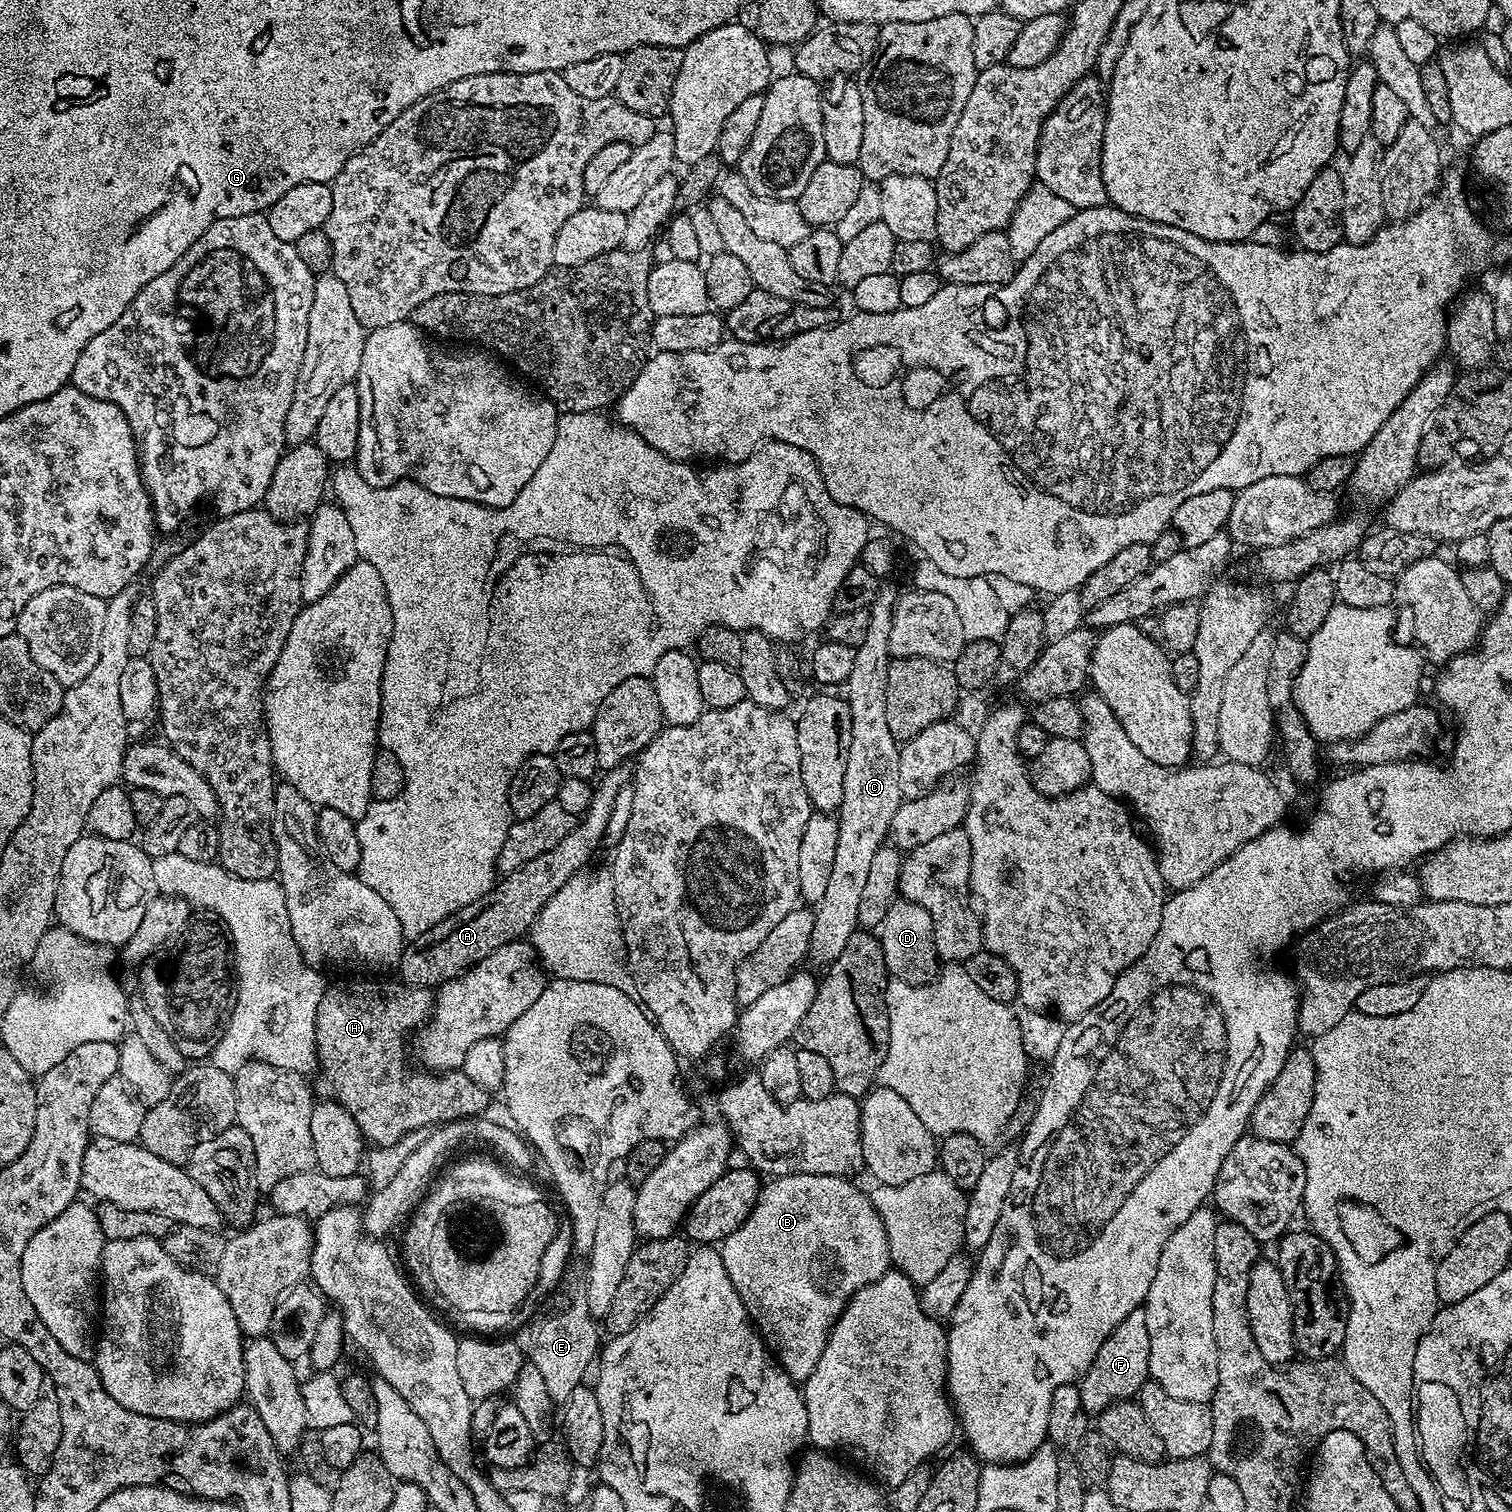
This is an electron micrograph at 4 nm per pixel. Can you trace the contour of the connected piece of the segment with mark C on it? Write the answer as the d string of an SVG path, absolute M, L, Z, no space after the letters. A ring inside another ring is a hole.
M892 582L881 585L871 608L868 609L868 625L862 642L856 647L850 678L842 685L843 695L850 706L850 750L846 754L846 778L842 786L842 802L838 809L838 842L834 850L834 866L830 866L830 882L826 886L826 894L822 894L814 904L812 933L808 939L808 956L816 959L821 966L832 964L834 958L838 958L838 954L842 954L846 947L846 938L850 938L850 934L857 931L858 902L862 899L862 889L870 870L870 861L889 839L888 827L902 802L898 786L898 758L901 745L894 738L894 734L890 734L890 726L886 723L886 674L890 663L890 626L900 592L888 583Z

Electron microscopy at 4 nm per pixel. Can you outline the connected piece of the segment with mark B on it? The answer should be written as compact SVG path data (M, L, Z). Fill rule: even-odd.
M795 1172L789 1176L769 1179L761 1187L760 1197L756 1200L756 1205L750 1210L746 1222L742 1222L742 1226L738 1226L738 1230L734 1230L734 1234L727 1236L718 1248L722 1262L726 1266L726 1274L730 1274L730 1282L734 1286L734 1290L738 1290L744 1303L744 1309L747 1310L756 1331L760 1333L769 1353L779 1364L781 1370L797 1382L808 1380L810 1374L814 1374L814 1366L818 1366L818 1358L822 1356L822 1350L828 1341L828 1334L836 1325L839 1316L844 1313L853 1294L886 1275L893 1263L892 1255L888 1249L886 1230L882 1226L882 1218L874 1210L871 1195L867 1191L859 1192L851 1184L852 1182L851 1179L843 1176L823 1176L822 1174L806 1174L805 1172Z

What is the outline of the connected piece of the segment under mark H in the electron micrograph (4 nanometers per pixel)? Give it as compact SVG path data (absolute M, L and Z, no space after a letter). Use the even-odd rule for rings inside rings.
M352 978L349 979L352 980L349 982L349 984L332 984L329 983L327 987L324 989L324 993L322 994L322 1002L318 1002L318 1010L316 1011L316 1058L318 1061L318 1068L319 1071L324 1071L324 1073L320 1076L320 1084L322 1087L324 1087L324 1093L323 1095L325 1097L331 1098L336 1101L336 1103L341 1104L342 1107L347 1110L349 1114L355 1118L355 1120L358 1122L358 1126L360 1127L360 1132L364 1135L365 1141L369 1145L372 1146L383 1146L385 1144L396 1144L400 1139L402 1139L404 1136L410 1135L412 1132L418 1132L421 1130L428 1130L431 1129L433 1126L439 1126L442 1124L450 1124L453 1120L467 1120L469 1118L480 1118L487 1113L489 1107L490 1107L490 1094L486 1090L482 1090L482 1086L478 1086L475 1084L475 1082L470 1082L470 1078L466 1078L466 1074L462 1070L453 1070L451 1072L442 1072L439 1074L429 1074L427 1071L419 1070L420 1072L408 1072L408 1064L406 1061L404 1061L404 1040L403 1036L407 1034L408 1031L411 1033L413 1030L419 1029L421 1025L427 1021L431 1011L432 1011L432 1005L434 1003L434 992L431 988L413 988L403 982L395 982L396 984L391 984L390 981L384 980L379 984L378 981L376 981L376 978Z

